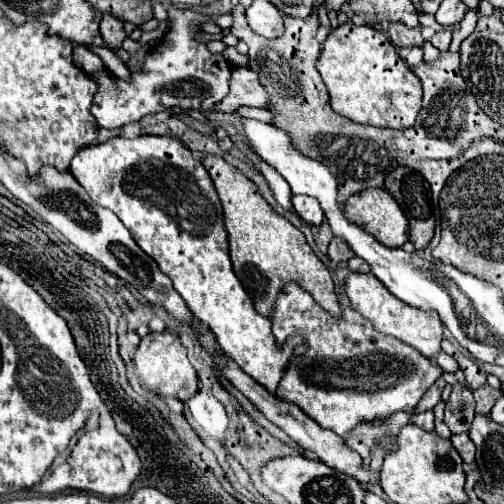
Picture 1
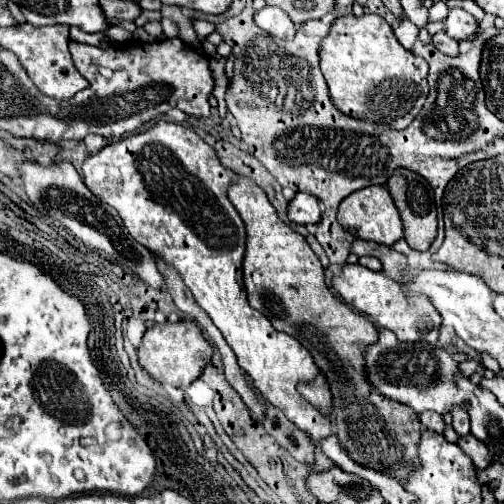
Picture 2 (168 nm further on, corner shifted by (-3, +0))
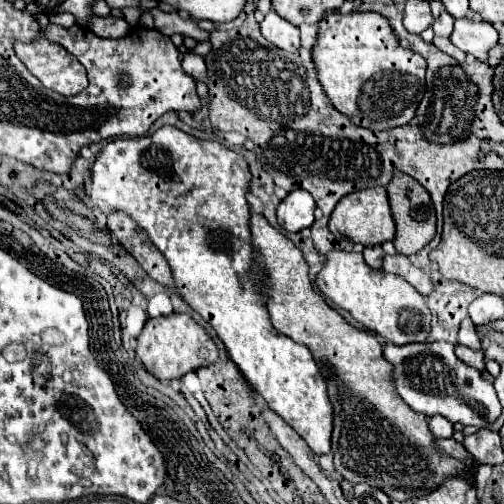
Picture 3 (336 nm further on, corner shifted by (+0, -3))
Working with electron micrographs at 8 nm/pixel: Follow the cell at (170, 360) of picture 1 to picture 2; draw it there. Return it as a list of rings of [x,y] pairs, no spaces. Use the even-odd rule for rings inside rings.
[[[181,320],[181,322],[163,322],[163,324],[153,324],[147,328],[141,346],[137,348],[139,354],[139,364],[141,368],[157,382],[161,384],[171,384],[175,388],[187,388],[193,384],[205,364],[209,362],[213,354],[213,346],[203,338],[201,330],[197,324],[191,320]]]

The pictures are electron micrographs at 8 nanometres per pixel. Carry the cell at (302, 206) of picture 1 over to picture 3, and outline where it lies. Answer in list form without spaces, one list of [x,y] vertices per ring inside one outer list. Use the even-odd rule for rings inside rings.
[[[304,189],[290,191],[286,199],[282,199],[278,205],[278,211],[276,211],[278,223],[290,233],[302,231],[314,223],[314,209],[316,205],[308,191]]]

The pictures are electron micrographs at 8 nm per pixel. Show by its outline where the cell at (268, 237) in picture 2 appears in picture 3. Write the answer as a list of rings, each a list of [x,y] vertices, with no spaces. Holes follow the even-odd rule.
[[[252,213],[252,243],[260,249],[260,265],[268,271],[268,313],[272,325],[292,341],[306,345],[328,383],[334,405],[332,455],[334,469],[350,483],[368,483],[382,489],[390,499],[418,499],[436,491],[450,477],[464,477],[474,483],[478,461],[466,465],[438,451],[430,433],[428,417],[412,411],[394,391],[390,363],[382,355],[382,345],[368,333],[352,327],[344,317],[326,305],[314,291],[308,265],[298,247],[276,231],[262,215]]]

